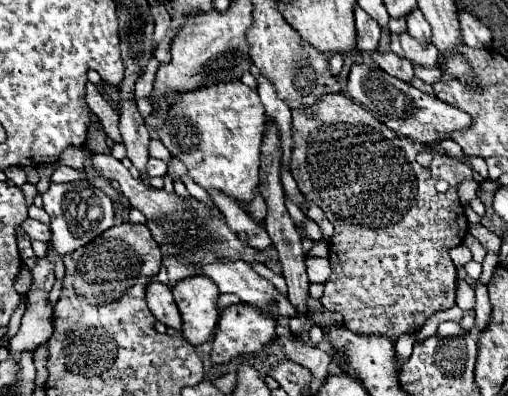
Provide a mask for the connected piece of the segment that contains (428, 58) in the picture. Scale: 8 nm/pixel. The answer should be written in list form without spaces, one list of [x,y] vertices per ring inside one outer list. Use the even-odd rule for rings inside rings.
[[[392,33],[392,53],[396,53],[402,59],[408,59],[412,65],[418,67],[438,67],[438,51],[434,49],[434,45],[420,43],[408,33]]]

